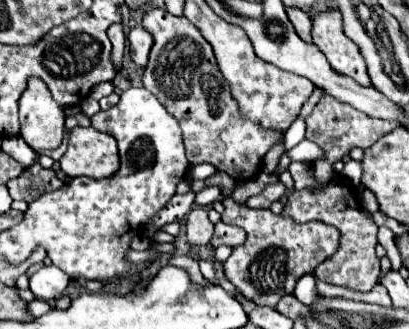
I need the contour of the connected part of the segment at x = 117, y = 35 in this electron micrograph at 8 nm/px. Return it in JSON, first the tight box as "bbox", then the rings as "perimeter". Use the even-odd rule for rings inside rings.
{"bbox":[107,24,126,70],"perimeter":[[[112,24],[108,30],[107,35],[111,44],[113,44],[113,64],[117,66],[117,70],[121,68],[121,60],[123,60],[123,48],[125,48],[126,36],[123,34],[123,24]]]}

